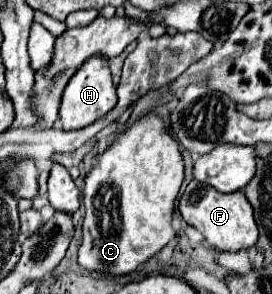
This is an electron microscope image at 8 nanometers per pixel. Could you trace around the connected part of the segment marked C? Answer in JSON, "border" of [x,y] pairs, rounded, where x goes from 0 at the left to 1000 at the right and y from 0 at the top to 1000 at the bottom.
{"border":[[[540,388],[364,531],[357,565],[320,599],[290,905],[460,939],[570,871],[651,803],[629,748],[665,619],[673,537],[658,490],[614,456],[592,401]]]}

